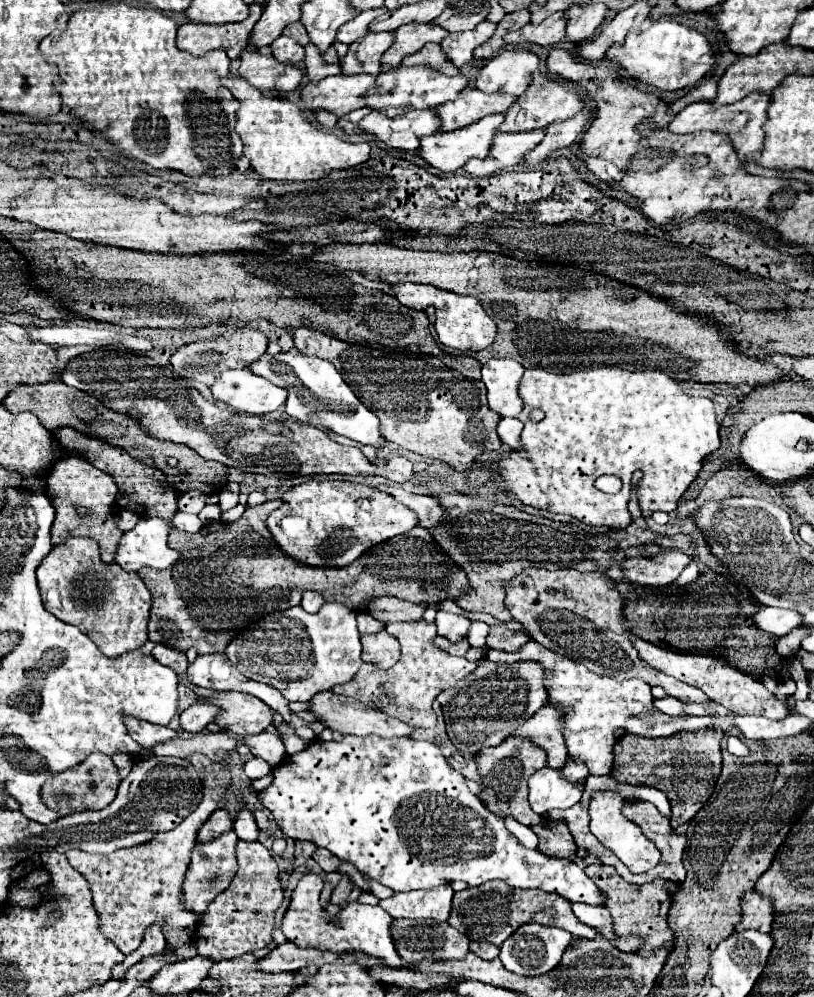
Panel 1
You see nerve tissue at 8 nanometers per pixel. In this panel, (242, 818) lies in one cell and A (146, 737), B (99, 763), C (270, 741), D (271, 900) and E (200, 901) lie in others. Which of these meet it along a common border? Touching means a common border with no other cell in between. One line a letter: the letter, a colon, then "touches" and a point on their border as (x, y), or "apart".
A: apart
B: apart
C: apart
D: touches (248, 840)
E: touches (236, 834)

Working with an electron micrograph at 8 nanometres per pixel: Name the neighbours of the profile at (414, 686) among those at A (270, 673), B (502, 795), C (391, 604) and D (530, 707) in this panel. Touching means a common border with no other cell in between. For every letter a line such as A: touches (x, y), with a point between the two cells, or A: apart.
A: touches (350, 678)
B: apart
C: touches (403, 621)
D: touches (457, 681)

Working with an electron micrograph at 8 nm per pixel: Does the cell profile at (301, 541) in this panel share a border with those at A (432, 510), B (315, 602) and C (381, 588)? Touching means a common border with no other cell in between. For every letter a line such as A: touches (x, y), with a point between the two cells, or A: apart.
A: touches (400, 502)
B: apart
C: touches (321, 566)

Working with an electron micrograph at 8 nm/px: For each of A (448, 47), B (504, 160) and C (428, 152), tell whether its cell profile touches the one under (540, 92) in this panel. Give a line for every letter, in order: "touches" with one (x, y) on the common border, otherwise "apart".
A: apart
B: touches (521, 131)
C: touches (501, 122)

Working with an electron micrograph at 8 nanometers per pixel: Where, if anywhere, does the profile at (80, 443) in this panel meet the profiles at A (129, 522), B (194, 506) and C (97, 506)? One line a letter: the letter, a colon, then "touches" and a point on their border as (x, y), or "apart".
A: touches (132, 511)
B: touches (176, 502)
C: touches (100, 470)

